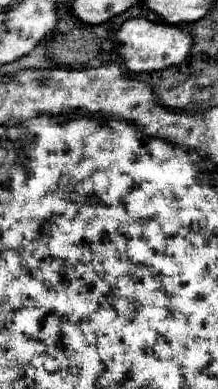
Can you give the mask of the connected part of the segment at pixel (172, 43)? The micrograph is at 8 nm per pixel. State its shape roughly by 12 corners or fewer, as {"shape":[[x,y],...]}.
{"shape":[[127,20],[117,52],[127,70],[185,62],[193,36],[183,26]]}

